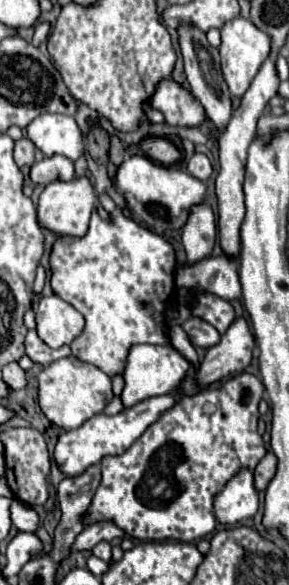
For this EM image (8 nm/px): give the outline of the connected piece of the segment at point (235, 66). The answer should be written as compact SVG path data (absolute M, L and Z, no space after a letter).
M236 17L222 27L220 55L222 55L222 73L224 73L224 79L230 87L232 97L242 97L246 93L246 89L250 87L258 69L262 67L262 63L270 55L270 35L264 33L262 29L258 29L250 19Z

